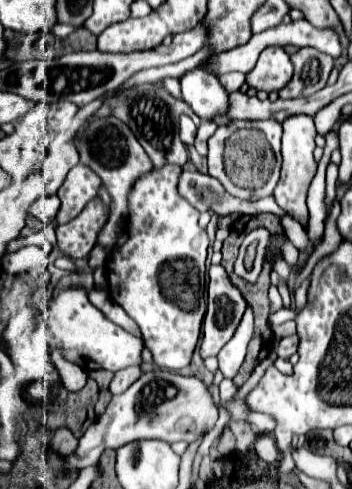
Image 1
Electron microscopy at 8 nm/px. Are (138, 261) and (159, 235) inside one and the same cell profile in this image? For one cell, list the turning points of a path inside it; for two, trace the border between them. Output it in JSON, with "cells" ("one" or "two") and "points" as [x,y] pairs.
{"cells":"one","points":[[147,249]]}

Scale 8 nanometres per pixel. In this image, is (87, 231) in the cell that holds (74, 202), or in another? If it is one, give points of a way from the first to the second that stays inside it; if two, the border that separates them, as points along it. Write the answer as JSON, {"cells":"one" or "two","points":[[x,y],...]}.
{"cells":"two","points":[[59,225],[68,224],[68,222],[74,220],[97,197]]}

